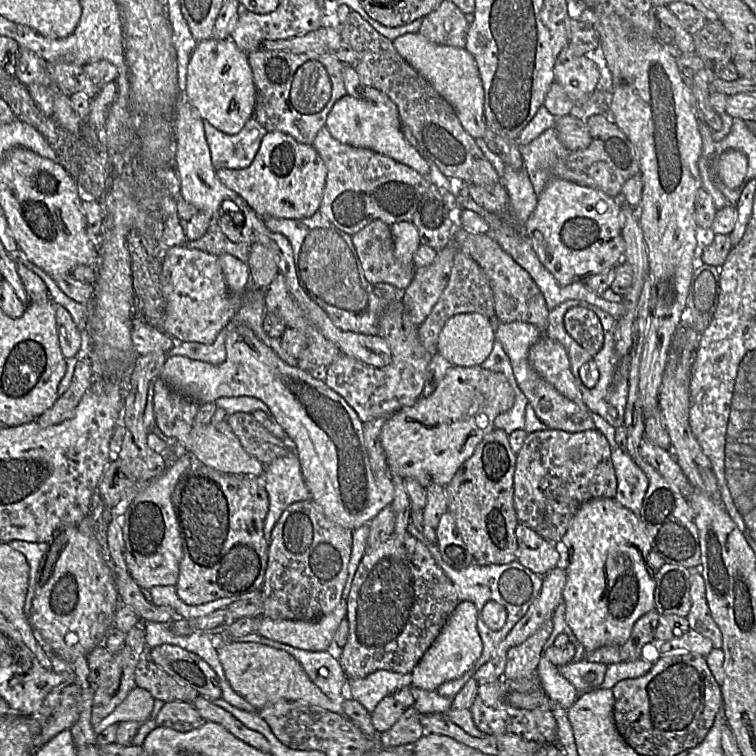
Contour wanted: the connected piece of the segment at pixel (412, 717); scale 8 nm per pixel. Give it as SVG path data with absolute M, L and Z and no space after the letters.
M409 707L389 730L379 734L379 746L386 749L415 743L425 733L420 723L420 713L414 707Z

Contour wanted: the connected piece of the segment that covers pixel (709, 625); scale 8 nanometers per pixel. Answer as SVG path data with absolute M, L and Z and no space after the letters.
M688 568L690 570L690 588L691 608L686 619L691 630L701 634L712 641L714 648L722 647L722 634L713 620L705 594L704 579L697 568Z

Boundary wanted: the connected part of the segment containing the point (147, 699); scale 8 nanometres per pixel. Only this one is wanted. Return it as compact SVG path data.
M135 687L115 710L94 727L94 732L100 735L114 723L127 721L146 722L153 711L155 699L151 693L140 687Z

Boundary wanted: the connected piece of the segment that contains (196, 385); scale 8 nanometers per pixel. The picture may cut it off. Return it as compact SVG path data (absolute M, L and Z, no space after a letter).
M238 325L229 332L226 353L226 360L220 365L166 354L162 379L199 404L215 402L221 397L238 396L250 396L264 402L290 439L311 500L321 507L329 520L354 531L369 524L384 507L392 504L394 487L389 474L373 472L365 444L363 422L343 397L324 381L312 377L309 371L287 364L246 325Z

